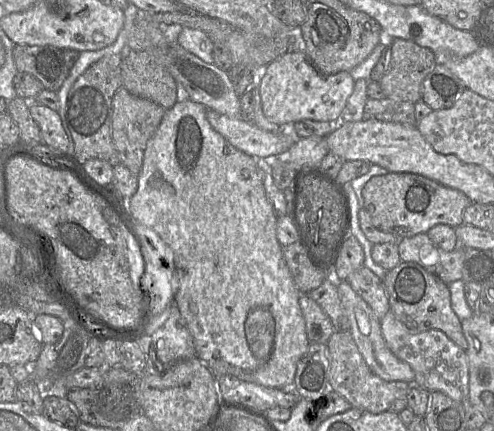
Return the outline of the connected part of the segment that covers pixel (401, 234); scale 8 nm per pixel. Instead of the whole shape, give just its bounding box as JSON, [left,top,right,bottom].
[362,173,472,239]

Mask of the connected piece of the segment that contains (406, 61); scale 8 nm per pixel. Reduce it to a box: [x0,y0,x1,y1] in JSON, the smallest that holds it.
[378,38,436,104]

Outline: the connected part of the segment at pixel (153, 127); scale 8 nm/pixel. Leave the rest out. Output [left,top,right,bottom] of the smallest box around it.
[112,87,166,175]

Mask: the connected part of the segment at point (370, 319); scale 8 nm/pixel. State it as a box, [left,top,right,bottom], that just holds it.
[337,280,415,385]

